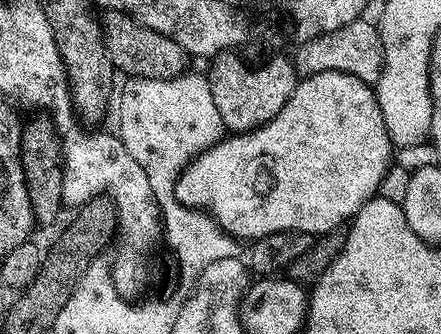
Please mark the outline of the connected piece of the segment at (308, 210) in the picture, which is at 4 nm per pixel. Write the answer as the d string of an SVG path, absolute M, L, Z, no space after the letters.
M309 73L297 80L286 107L282 107L282 111L278 111L278 115L274 119L270 119L262 127L251 129L248 133L225 136L217 145L210 146L209 149L192 158L181 169L180 176L176 179L176 198L186 208L207 214L224 233L244 243L251 243L257 241L260 237L265 237L271 233L281 233L287 229L313 235L323 235L330 232L331 229L341 228L345 223L351 222L360 208L370 198L377 196L383 175L390 167L388 156L392 152L394 152L394 146L388 138L386 125L382 123L382 113L376 102L376 94L369 82L360 81L357 77L348 76L345 73Z

